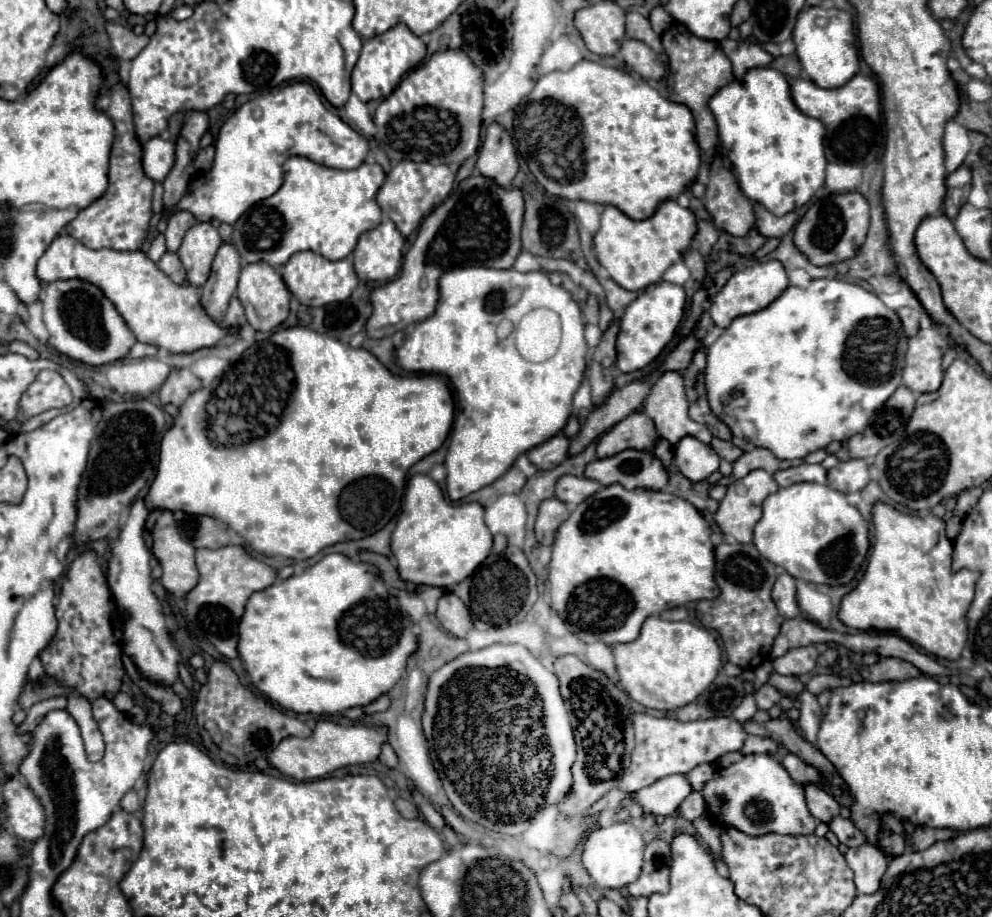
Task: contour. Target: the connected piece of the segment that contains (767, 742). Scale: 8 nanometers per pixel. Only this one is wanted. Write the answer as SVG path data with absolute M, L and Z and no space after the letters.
M748 736L742 748L742 754L770 754L774 756L778 752L778 742L762 736Z

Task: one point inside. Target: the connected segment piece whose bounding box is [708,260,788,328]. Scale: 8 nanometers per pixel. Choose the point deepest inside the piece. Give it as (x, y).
(752, 288)

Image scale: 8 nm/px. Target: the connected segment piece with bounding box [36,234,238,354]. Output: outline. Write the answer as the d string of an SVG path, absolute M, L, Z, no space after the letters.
M60 234L52 240L44 256L38 260L36 276L46 284L68 278L80 278L96 284L112 300L112 304L140 342L154 344L172 354L188 354L200 348L212 348L222 338L238 332L238 328L222 326L202 308L200 296L192 284L174 284L140 250L90 250L72 236Z

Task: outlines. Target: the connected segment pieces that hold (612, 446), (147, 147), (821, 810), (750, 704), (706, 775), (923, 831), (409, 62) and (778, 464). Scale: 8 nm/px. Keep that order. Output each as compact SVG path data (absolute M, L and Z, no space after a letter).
M634 412L616 426L612 426L602 438L598 440L596 452L598 458L610 458L626 448L636 450L652 450L654 442L658 440L654 422L644 412Z
M160 136L150 138L144 144L142 166L148 178L152 178L154 182L162 182L174 166L174 142L164 140Z
M804 784L804 790L806 790L808 810L812 812L814 818L818 818L820 822L830 822L834 816L838 816L840 806L828 792L818 788L816 784Z
M748 694L748 696L744 696L744 700L740 702L740 706L734 710L734 718L736 718L738 722L748 722L754 714L756 714L756 702L754 702L754 696Z
M702 764L702 766L694 768L694 770L688 774L690 786L692 786L694 790L700 790L700 788L712 778L712 774L714 774L714 770L712 770L712 766L708 766L708 764Z
M920 826L920 828L916 828L916 832L914 832L912 844L914 844L916 850L926 850L926 848L930 848L934 842L938 842L938 840L950 840L950 838L954 838L954 836L958 836L956 830L936 830L936 828L924 828L924 826Z
M396 24L394 28L386 30L384 34L378 34L374 38L364 40L360 58L352 70L352 92L362 100L380 100L390 96L390 92L396 88L400 78L410 70L416 68L426 56L424 42L414 36L404 24Z
M754 448L750 452L744 452L734 462L732 476L734 478L744 478L748 472L752 472L756 468L762 468L762 470L774 474L776 470L782 470L782 468L788 468L788 466L792 466L792 462L786 462L786 460L776 458L770 450L766 450L766 448Z

